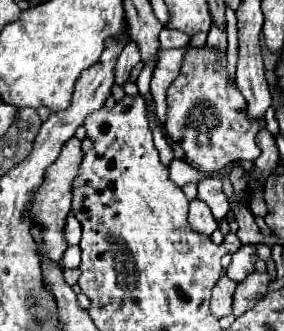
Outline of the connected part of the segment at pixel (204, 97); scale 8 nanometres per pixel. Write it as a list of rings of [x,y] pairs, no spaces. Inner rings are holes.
[[[208,46],[188,48],[180,74],[168,88],[166,104],[168,136],[184,150],[184,160],[190,166],[202,168],[202,172],[216,172],[232,160],[256,160],[260,156],[254,138],[266,122],[264,118],[248,118],[246,100],[238,86],[228,78],[226,54],[218,54],[218,50]]]

